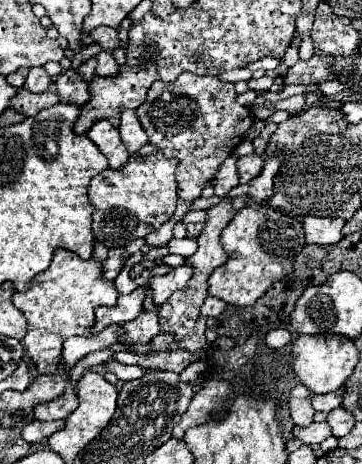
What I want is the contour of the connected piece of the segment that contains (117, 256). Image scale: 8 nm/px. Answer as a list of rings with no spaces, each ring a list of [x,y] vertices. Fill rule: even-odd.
[[[111,248],[111,250],[109,250],[107,260],[103,262],[103,276],[105,276],[107,280],[115,280],[123,266],[125,266],[123,248]]]

